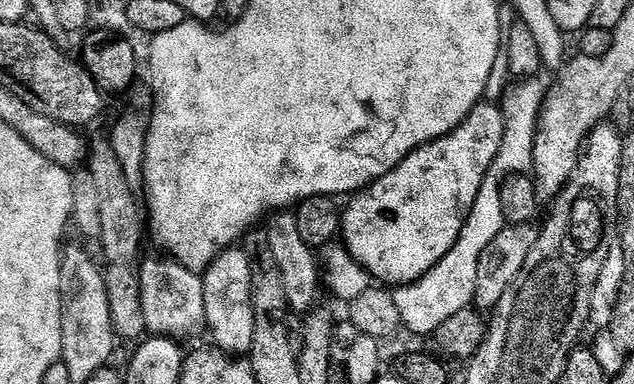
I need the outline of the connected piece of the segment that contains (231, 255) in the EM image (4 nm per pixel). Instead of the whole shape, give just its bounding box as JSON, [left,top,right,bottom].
[203,248,255,358]

